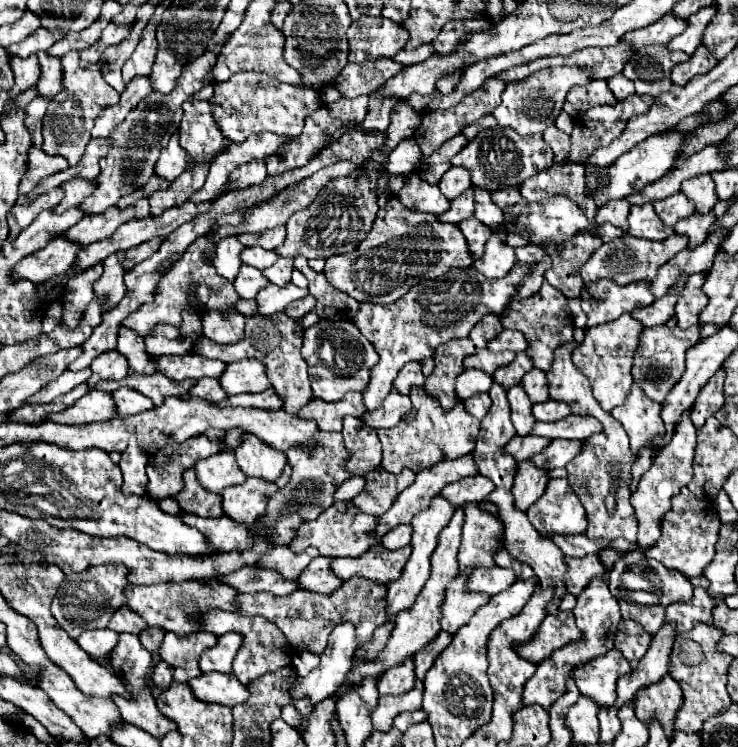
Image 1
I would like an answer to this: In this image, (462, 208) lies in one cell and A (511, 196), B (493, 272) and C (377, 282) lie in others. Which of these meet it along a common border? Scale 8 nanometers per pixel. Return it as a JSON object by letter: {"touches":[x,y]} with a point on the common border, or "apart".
{"A":"apart","B":"apart","C":{"touches":[445,221]}}

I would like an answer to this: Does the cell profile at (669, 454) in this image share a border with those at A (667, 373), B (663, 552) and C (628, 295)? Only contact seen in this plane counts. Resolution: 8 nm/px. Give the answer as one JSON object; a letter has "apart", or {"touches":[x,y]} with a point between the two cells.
{"A":"apart","B":{"touches":[663,517]},"C":"apart"}

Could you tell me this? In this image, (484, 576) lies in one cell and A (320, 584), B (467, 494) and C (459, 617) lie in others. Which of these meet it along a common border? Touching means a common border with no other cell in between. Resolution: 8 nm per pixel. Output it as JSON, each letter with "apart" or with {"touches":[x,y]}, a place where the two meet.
{"A":"apart","B":"apart","C":{"touches":[474,590]}}

